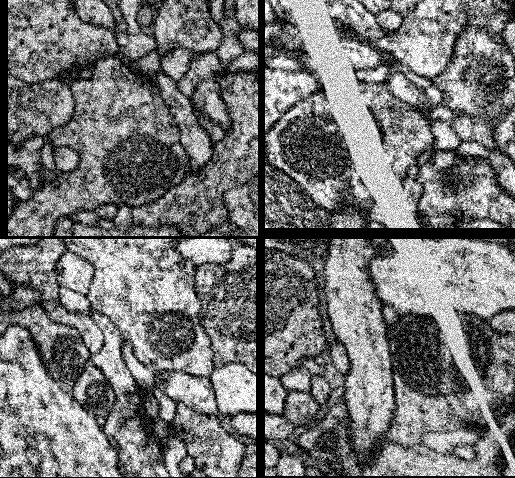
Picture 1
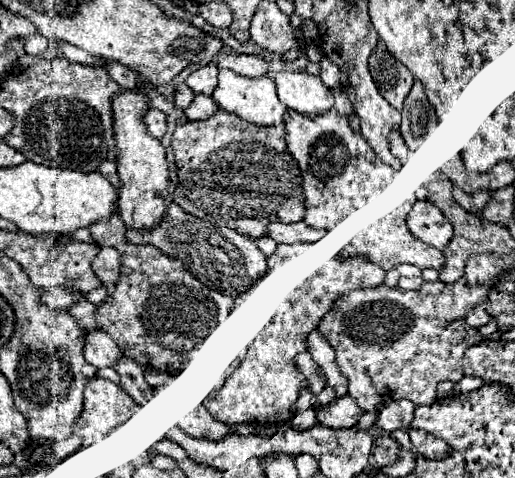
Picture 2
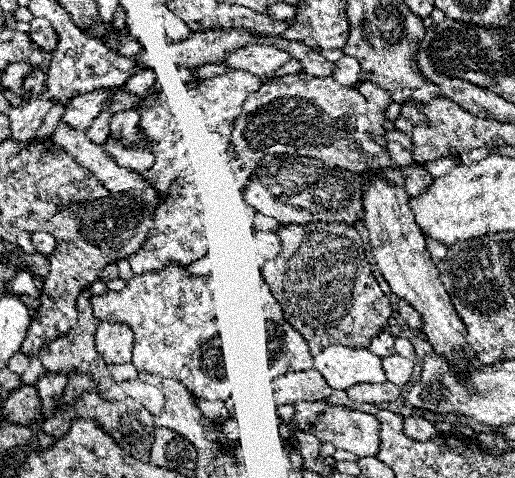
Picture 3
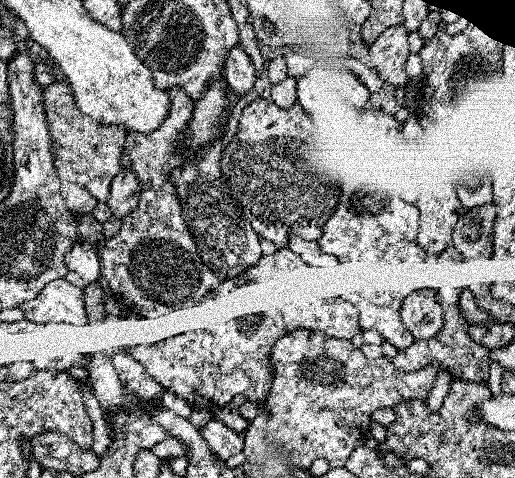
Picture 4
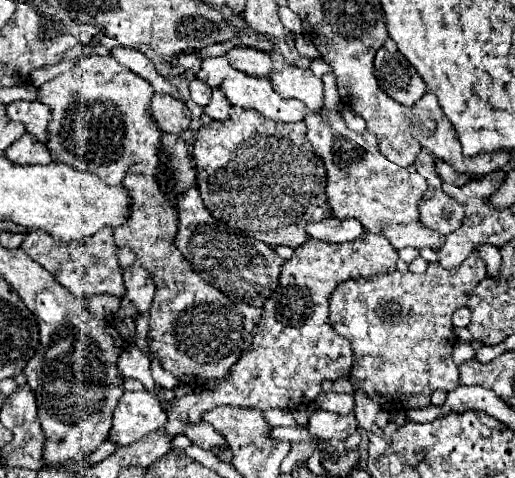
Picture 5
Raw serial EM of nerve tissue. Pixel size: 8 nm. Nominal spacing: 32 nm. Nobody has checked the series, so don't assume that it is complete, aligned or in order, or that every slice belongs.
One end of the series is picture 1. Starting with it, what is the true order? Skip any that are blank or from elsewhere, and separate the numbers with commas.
1, 3, 2, 4, 5

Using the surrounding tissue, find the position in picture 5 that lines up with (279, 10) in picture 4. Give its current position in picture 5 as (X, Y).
(147, 32)

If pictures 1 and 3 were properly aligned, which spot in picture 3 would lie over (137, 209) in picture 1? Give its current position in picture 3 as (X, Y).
(131, 259)

